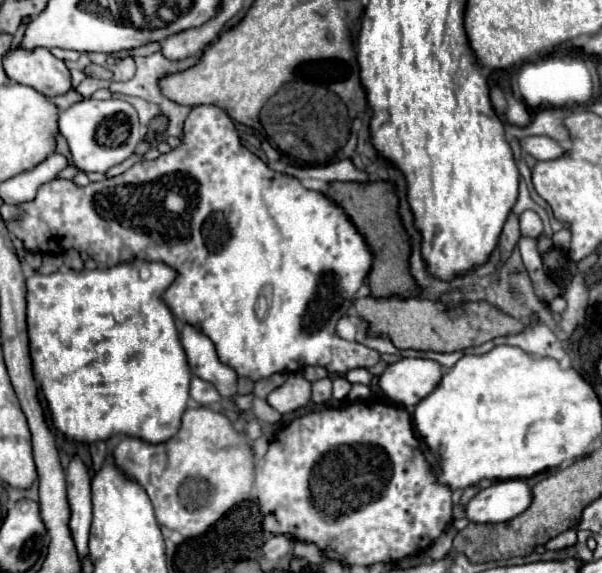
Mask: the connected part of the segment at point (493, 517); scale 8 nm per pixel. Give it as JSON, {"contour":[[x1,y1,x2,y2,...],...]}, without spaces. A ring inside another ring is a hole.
{"contour":[[505,480,483,488,465,508,465,518,475,524,507,522,531,504,531,490,525,480]]}

